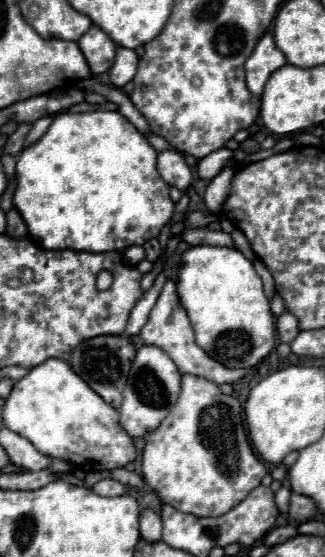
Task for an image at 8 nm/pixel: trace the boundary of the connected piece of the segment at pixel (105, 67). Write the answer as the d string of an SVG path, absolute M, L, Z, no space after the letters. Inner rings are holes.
M92 26L78 40L78 46L80 46L80 50L90 66L90 72L94 76L110 70L110 66L114 62L114 54L116 54L116 44L98 26Z

